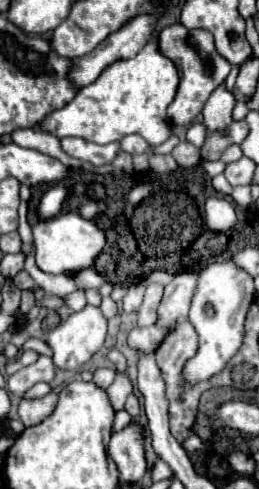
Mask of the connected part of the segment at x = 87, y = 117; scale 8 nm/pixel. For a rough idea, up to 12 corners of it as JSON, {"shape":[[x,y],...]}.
{"shape":[[152,36],[40,124],[96,144],[172,134],[178,70]]}

